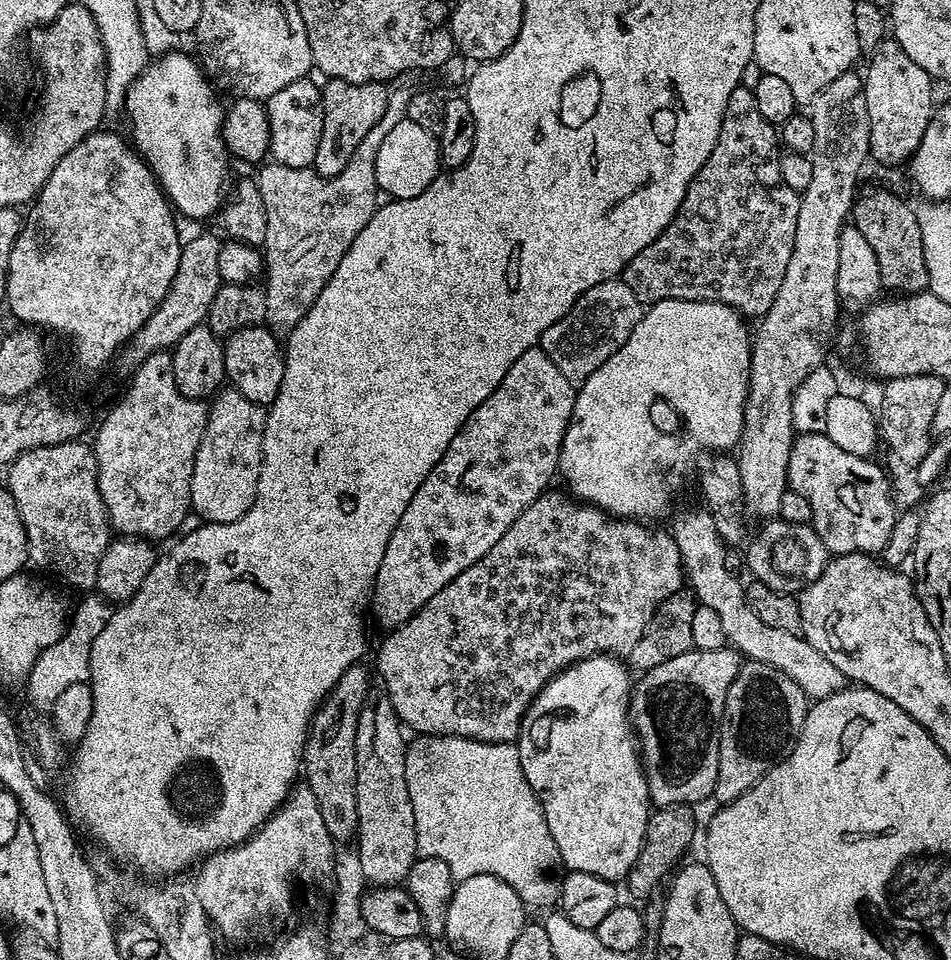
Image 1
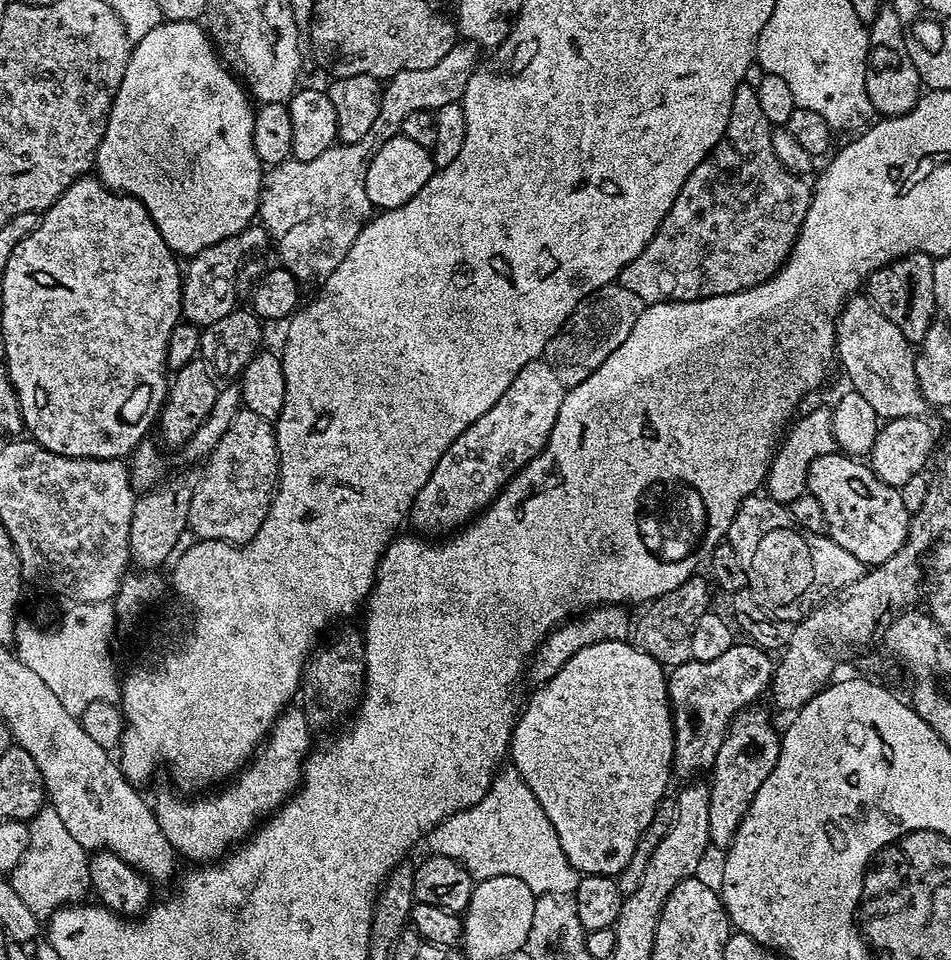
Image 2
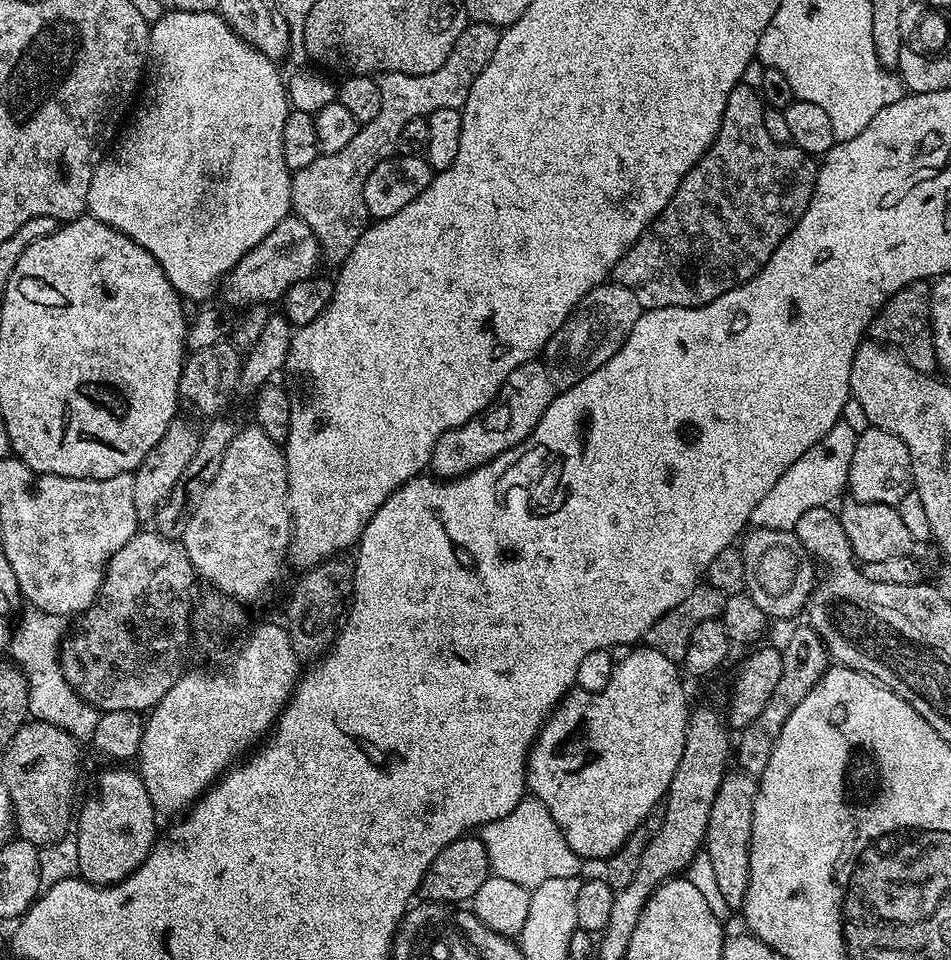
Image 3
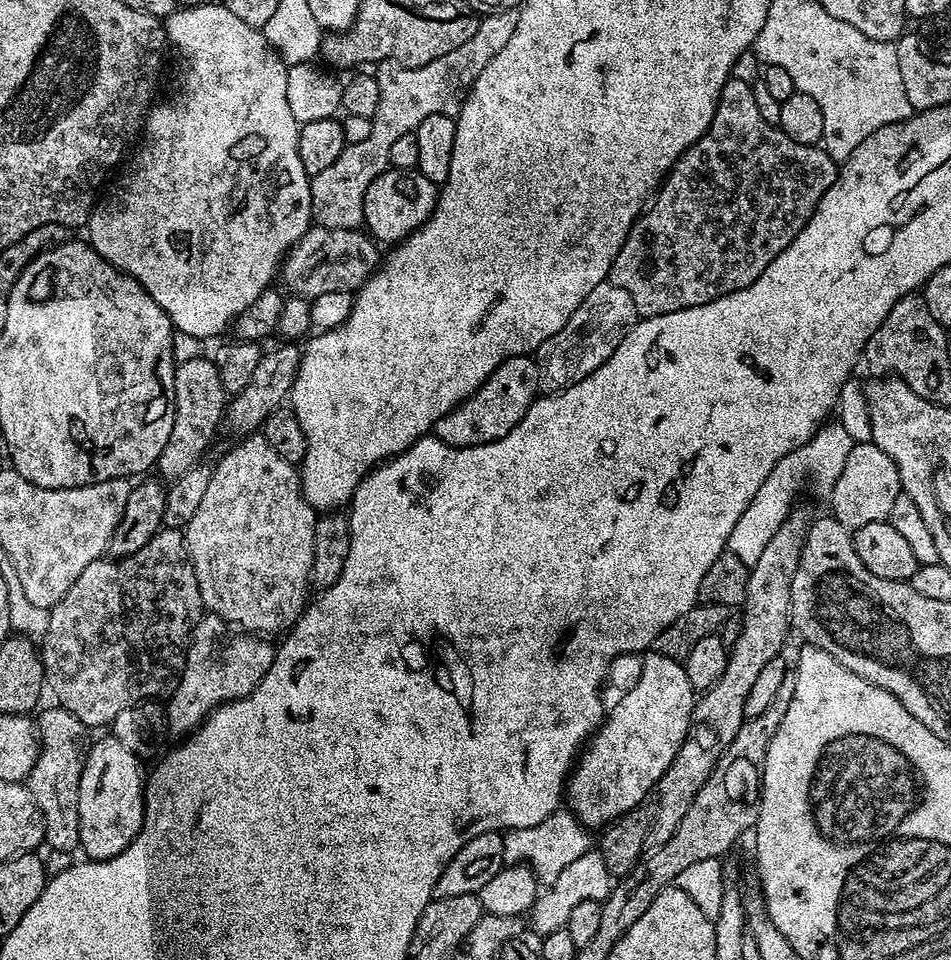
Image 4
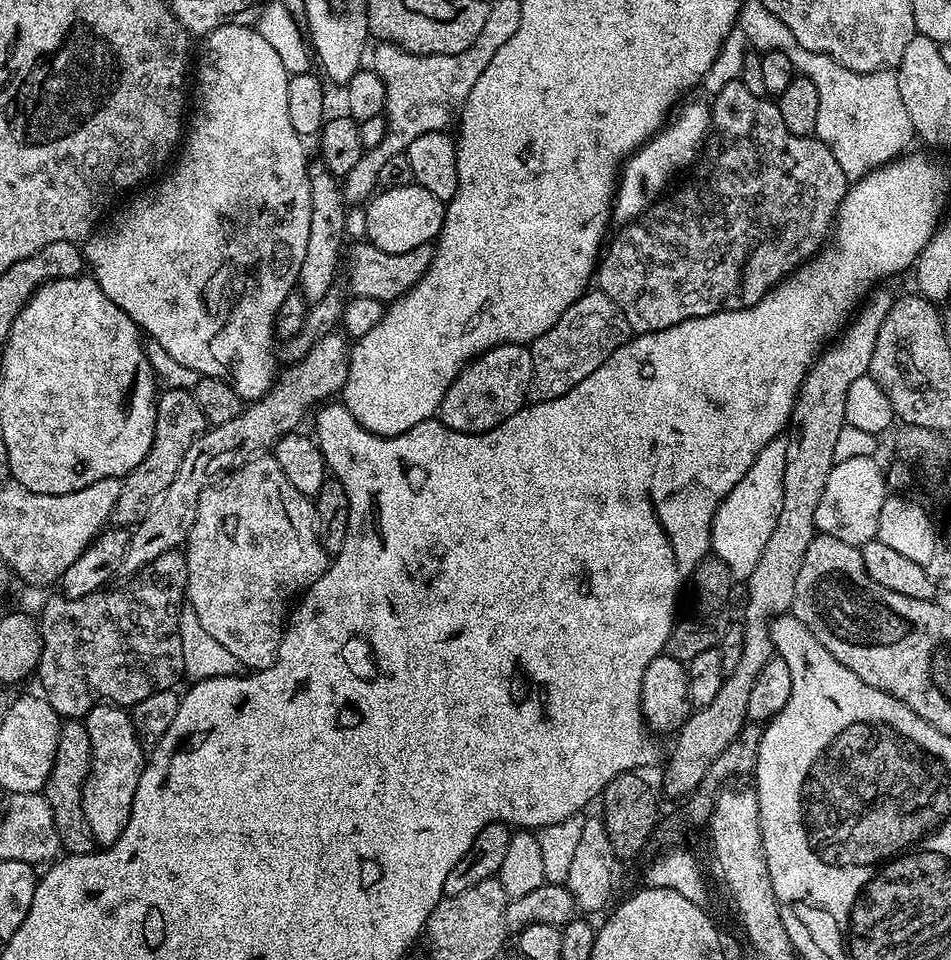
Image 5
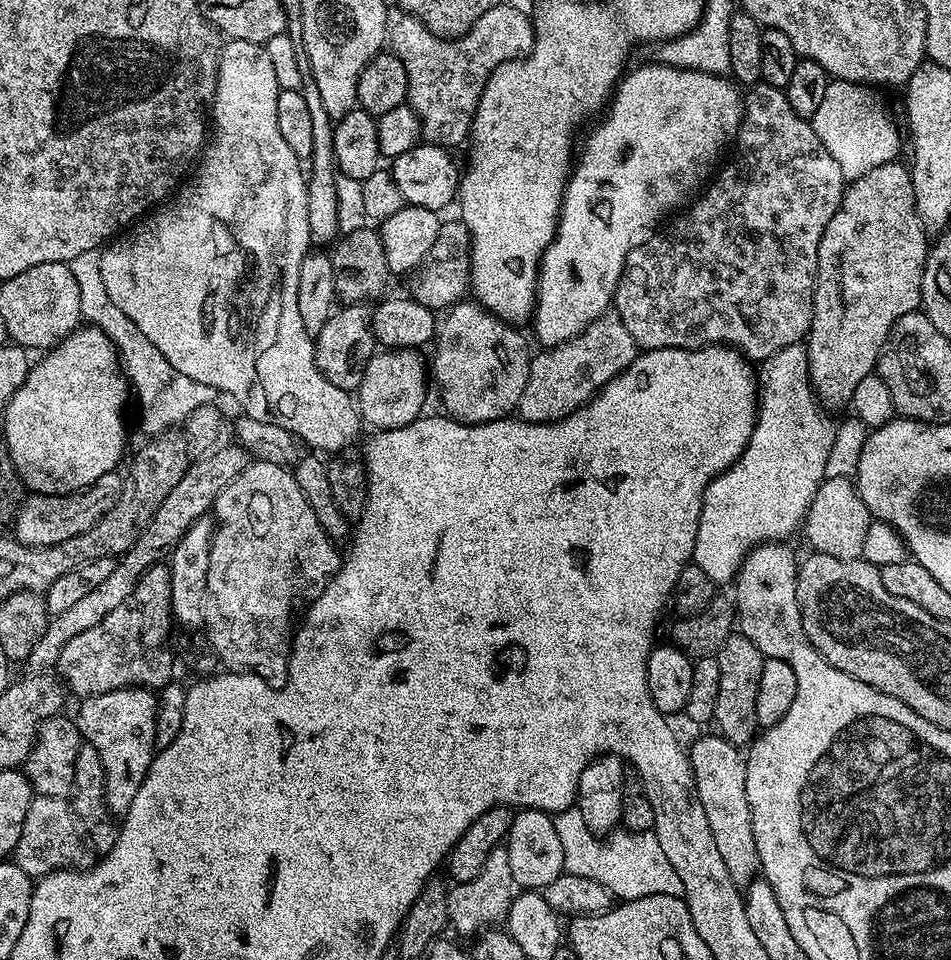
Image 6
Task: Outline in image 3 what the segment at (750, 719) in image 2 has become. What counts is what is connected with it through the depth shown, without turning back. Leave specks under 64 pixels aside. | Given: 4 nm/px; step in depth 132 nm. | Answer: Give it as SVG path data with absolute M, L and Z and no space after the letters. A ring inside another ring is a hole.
M729 770L718 786L714 806L710 806L710 822L706 826L703 851L710 854L710 862L718 881L718 894L724 899L723 907L743 909L744 896L750 882L750 834L754 826L754 802L757 777L743 770Z

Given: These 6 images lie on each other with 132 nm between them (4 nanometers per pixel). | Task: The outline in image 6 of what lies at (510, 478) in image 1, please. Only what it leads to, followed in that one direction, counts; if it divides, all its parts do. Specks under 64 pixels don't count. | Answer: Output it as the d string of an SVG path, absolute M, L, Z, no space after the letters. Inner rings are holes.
M464 298L443 313L434 341L436 353L430 360L430 376L434 388L440 391L443 411L462 424L485 424L491 420L511 417L520 407L522 390L526 390L526 378L530 378L532 356L524 341L521 329L507 320L499 320L492 312L471 299Z

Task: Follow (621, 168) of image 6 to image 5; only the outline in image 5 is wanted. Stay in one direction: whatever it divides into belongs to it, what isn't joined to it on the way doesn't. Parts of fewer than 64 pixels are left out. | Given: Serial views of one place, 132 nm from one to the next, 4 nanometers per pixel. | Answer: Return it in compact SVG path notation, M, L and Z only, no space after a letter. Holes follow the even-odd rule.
M681 103L668 123L624 161L612 206L612 214L617 221L637 220L652 207L657 198L665 195L669 187L667 184L675 178L676 172L682 171L683 168L691 169L697 163L712 127L712 113L707 103L688 103Z

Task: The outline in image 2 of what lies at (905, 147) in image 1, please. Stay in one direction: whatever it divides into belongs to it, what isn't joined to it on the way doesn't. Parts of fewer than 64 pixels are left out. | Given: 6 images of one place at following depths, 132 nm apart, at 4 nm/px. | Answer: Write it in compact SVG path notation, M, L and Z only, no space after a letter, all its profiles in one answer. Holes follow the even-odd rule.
M881 6L881 8L878 10L878 14L874 18L874 22L870 25L867 25L868 29L868 65L866 66L866 94L870 98L870 102L872 103L873 109L881 117L887 118L889 116L901 116L902 114L906 114L909 112L909 110L914 107L915 104L917 104L918 101L920 101L921 95L922 95L922 85L920 82L920 75L918 74L918 70L914 66L914 62L910 58L910 50L908 49L910 40L907 36L904 37L904 32L906 32L906 25L902 21L899 20L898 15L894 14L894 10L892 7L889 6Z

